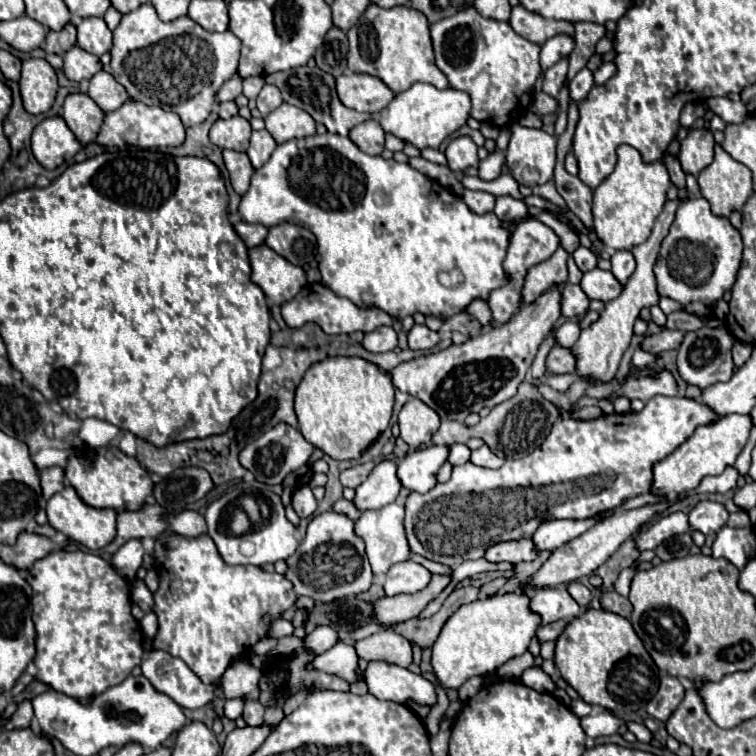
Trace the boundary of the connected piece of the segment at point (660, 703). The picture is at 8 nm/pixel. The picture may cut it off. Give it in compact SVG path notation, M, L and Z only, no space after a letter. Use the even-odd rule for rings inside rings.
M663 676L659 692L647 704L649 716L665 722L667 716L671 716L671 712L679 706L679 700L683 700L683 694L685 694L685 688L683 688L681 680L671 678L671 676Z

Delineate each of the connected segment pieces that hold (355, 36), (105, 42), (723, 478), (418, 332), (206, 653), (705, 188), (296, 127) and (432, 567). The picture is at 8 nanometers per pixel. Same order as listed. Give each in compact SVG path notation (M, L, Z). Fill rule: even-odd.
M369 4L359 22L347 32L347 38L349 70L381 78L395 94L407 90L413 82L429 82L439 90L449 86L447 76L435 64L429 22L423 12L415 12L411 6L395 6L385 10L377 4Z
M85 18L77 26L77 44L95 56L101 56L111 50L113 34L103 18Z
M731 466L731 468L725 468L723 474L719 476L707 476L703 478L703 482L697 486L697 492L729 492L737 486L737 478L739 478L739 472Z
M413 326L409 332L409 348L411 350L431 350L439 342L439 334L429 330L427 326Z
M167 530L159 538L155 538L153 558L155 570L159 574L159 588L157 592L153 592L153 612L159 620L153 648L181 658L205 684L217 682L233 660L241 658L245 652L251 652L259 640L267 638L271 624L275 620L281 620L281 614L289 608L295 608L297 602L291 580L277 572L269 574L261 566L231 566L223 562L209 534L187 538Z
M719 144L715 146L715 160L699 178L701 196L711 204L711 212L719 218L729 218L731 212L741 210L753 192L751 170L733 160Z
M285 102L277 110L267 114L263 120L265 128L271 132L277 144L315 134L315 120L301 108L295 108Z
M413 556L413 560L415 560L417 564L421 564L421 566L425 566L431 574L447 574L447 572L451 572L447 566L439 564L439 562L431 562L431 560L423 558L423 556Z

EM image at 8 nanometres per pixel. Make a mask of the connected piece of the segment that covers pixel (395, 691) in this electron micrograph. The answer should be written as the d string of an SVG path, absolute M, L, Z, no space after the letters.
M369 662L363 676L369 686L369 694L379 700L391 700L395 704L407 704L413 700L429 708L437 704L433 682L409 672L407 668L389 662Z

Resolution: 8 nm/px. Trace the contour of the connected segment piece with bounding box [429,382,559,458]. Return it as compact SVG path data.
M523 382L513 398L497 404L485 418L481 418L481 422L475 428L467 428L461 422L443 422L429 444L455 444L465 442L469 438L481 438L489 446L489 450L499 458L523 458L531 454L539 444L543 444L543 440L549 436L557 420L557 412L559 410L555 408L555 404L541 398L535 386Z

